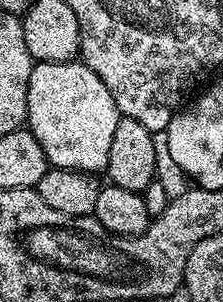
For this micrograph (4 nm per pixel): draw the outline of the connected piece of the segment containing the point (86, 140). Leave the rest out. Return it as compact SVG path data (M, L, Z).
M82 61L69 63L36 62L29 73L27 90L26 126L37 137L51 167L77 169L99 173L106 168L109 161L109 145L113 145L113 132L116 131L121 116L113 101L113 93L105 89L105 81L93 73Z

